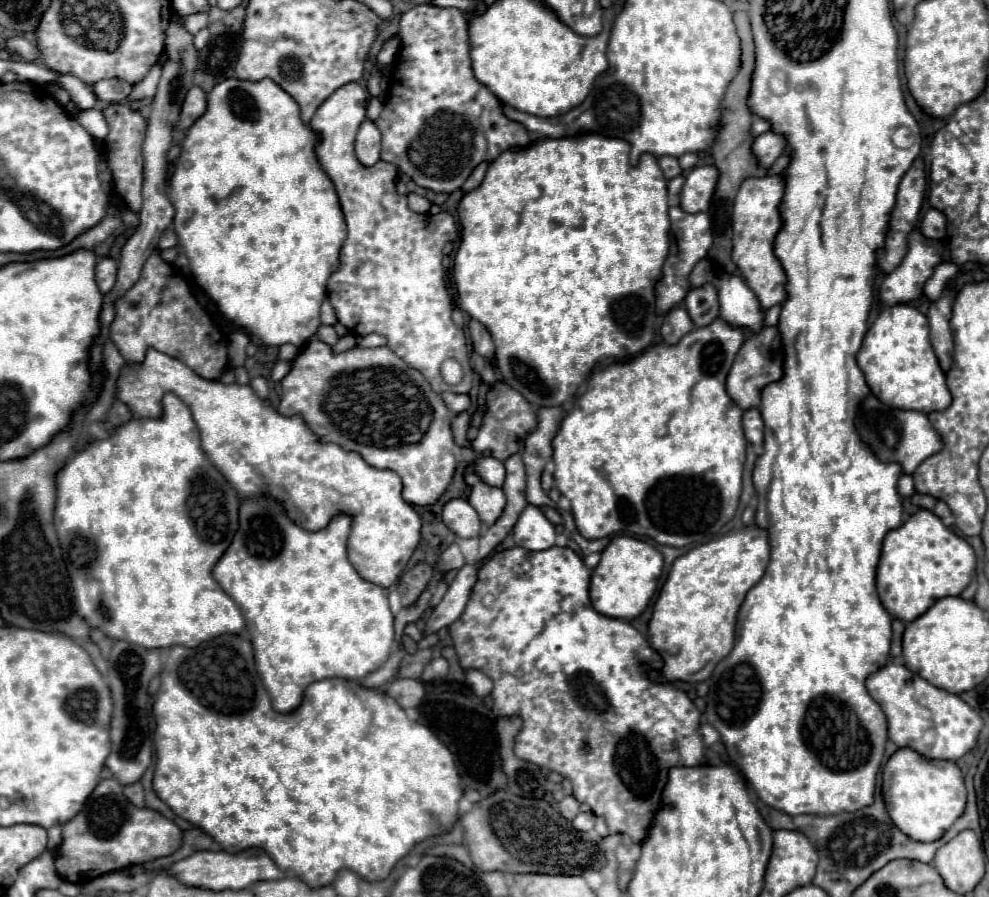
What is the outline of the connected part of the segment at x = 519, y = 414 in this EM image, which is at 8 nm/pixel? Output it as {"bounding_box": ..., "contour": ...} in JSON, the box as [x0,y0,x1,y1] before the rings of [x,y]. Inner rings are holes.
{"bounding_box":[473,383,537,461],"contour":[[[497,383],[495,389],[487,393],[487,411],[483,413],[483,425],[479,429],[479,435],[473,441],[473,449],[477,453],[491,451],[493,457],[505,461],[519,451],[517,439],[523,439],[525,433],[529,433],[529,429],[533,429],[535,423],[537,423],[535,411],[529,405],[529,401],[525,401],[525,397],[521,397],[521,393],[509,389],[509,385]]]}

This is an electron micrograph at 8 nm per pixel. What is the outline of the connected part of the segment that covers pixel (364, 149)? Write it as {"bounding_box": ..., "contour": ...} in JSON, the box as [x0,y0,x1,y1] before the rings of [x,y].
{"bounding_box":[355,119,381,167],"contour":[[[365,119],[359,127],[357,141],[355,141],[355,153],[357,153],[357,159],[367,167],[371,167],[379,161],[381,133],[371,119]]]}

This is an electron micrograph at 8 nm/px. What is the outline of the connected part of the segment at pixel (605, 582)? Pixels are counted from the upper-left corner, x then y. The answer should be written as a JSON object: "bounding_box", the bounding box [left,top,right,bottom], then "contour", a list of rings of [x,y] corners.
{"bounding_box":[591,535,663,619],"contour":[[[619,535],[601,553],[601,561],[591,577],[591,603],[593,607],[607,617],[615,619],[635,619],[645,611],[651,597],[657,591],[657,581],[663,571],[663,555],[649,543]]]}

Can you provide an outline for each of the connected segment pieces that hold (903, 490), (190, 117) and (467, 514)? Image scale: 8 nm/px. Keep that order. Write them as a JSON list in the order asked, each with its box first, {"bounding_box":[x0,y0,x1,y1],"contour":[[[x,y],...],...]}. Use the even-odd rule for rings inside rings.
[{"bounding_box":[899,473,915,497],"contour":[[[903,473],[903,475],[899,477],[899,493],[901,493],[903,497],[911,497],[911,495],[915,493],[915,489],[913,489],[913,477],[911,477],[911,475]]]},{"bounding_box":[177,87,207,131],"contour":[[[191,87],[185,97],[177,129],[183,129],[183,131],[189,129],[205,111],[207,111],[207,93],[201,87]]]},{"bounding_box":[443,499,481,537],"contour":[[[453,499],[443,507],[443,521],[457,537],[479,537],[481,519],[469,501]]]}]

